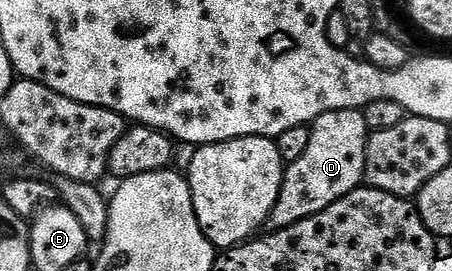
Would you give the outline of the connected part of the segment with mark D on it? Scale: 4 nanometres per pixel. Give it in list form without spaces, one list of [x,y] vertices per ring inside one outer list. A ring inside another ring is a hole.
[[[332,110],[316,118],[308,129],[307,150],[285,168],[279,200],[271,215],[272,225],[277,228],[315,216],[323,212],[323,208],[331,208],[335,200],[358,189],[365,177],[365,153],[371,132],[362,111]]]

